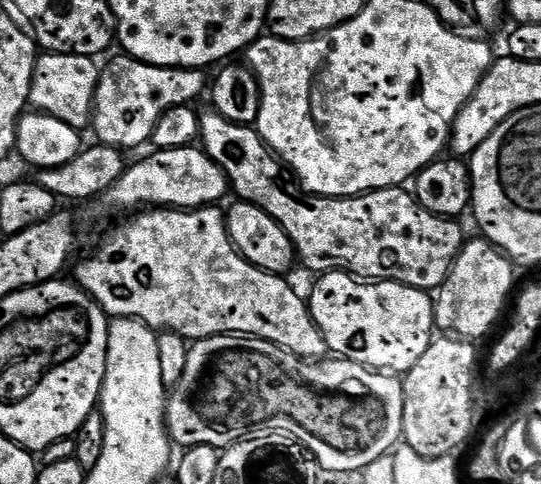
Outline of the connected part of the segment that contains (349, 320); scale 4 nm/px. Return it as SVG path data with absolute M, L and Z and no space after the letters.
M325 271L317 279L320 280L317 281L312 296L307 296L306 302L312 319L318 325L333 356L385 373L406 373L414 365L418 365L418 357L422 357L422 353L426 353L431 345L436 327L436 308L429 292L401 283L361 281L344 271Z

